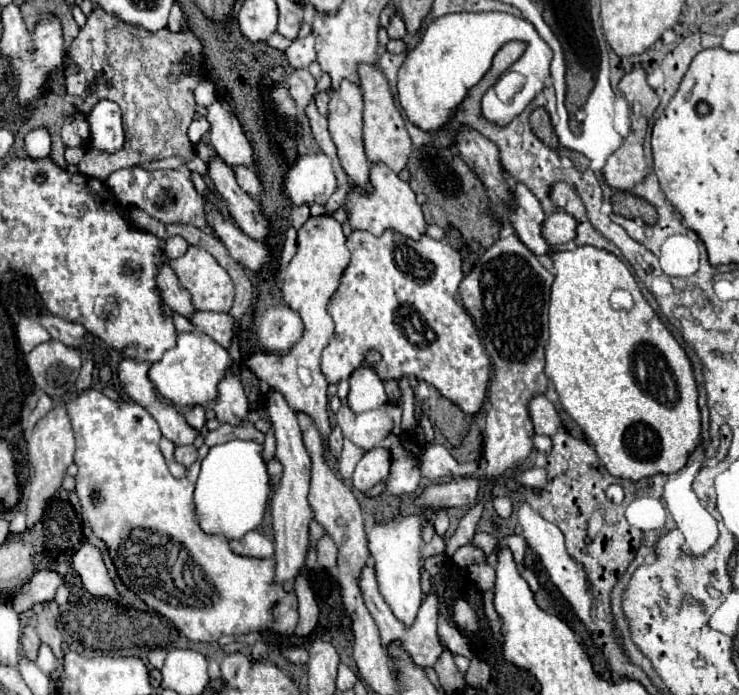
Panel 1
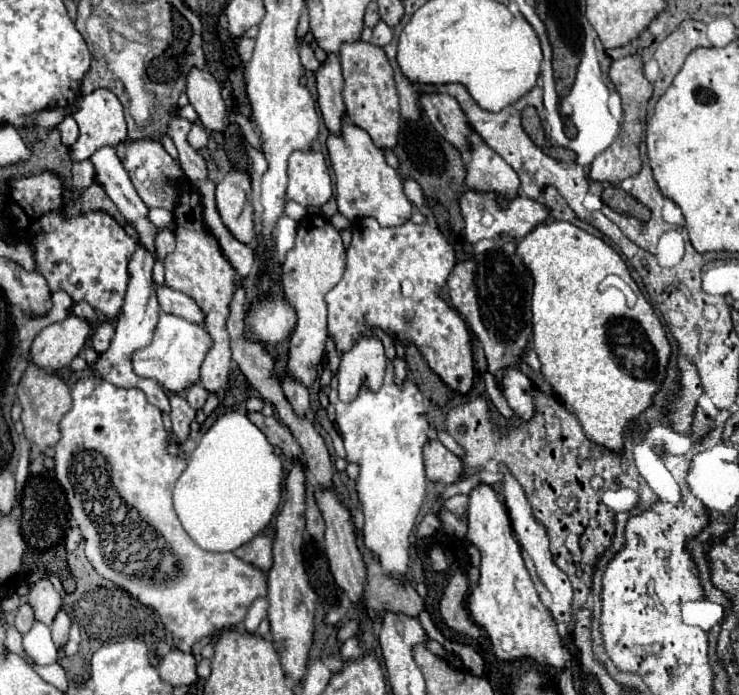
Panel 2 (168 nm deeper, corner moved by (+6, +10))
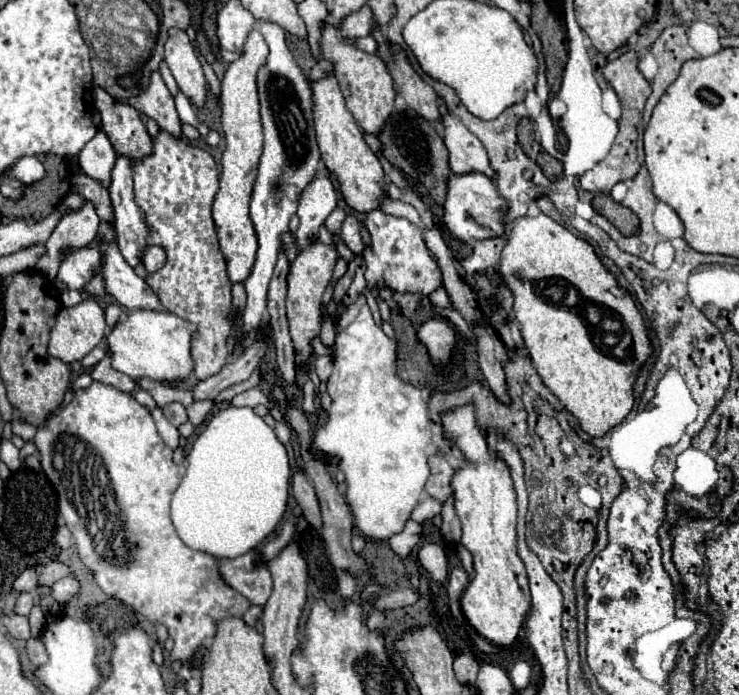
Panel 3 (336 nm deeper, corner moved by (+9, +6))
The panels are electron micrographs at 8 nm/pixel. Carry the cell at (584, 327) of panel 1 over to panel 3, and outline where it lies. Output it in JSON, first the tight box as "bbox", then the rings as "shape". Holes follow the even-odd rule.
{"bbox":[498,214,652,436],"shape":[[[546,214],[522,216],[512,222],[512,230],[500,254],[498,272],[514,294],[514,316],[520,322],[522,340],[542,382],[566,410],[580,420],[584,432],[590,436],[604,436],[632,410],[632,384],[638,364],[644,364],[652,352],[642,314],[634,300],[628,294],[624,296],[625,291],[616,286],[616,278],[602,266],[586,240],[576,238]]]}

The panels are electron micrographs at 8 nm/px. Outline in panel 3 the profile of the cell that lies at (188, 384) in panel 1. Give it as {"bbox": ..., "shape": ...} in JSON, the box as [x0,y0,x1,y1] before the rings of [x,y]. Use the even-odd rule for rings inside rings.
{"bbox":[106,310,196,382],"shape":[[[130,310],[116,326],[110,328],[106,342],[112,356],[112,368],[130,378],[152,378],[158,382],[172,382],[188,378],[194,360],[190,356],[190,338],[196,334],[196,326],[178,318],[176,314],[160,310]]]}

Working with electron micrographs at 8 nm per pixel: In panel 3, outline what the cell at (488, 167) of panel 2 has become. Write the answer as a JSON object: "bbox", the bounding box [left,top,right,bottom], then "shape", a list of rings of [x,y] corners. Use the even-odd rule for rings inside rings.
{"bbox":[440,114,496,178],"shape":[[[442,114],[440,126],[444,132],[444,144],[448,148],[450,170],[454,174],[482,172],[490,178],[496,176],[496,172],[490,168],[490,160],[482,142],[474,138],[474,134],[470,134],[470,130],[466,130],[466,126],[454,114]]]}

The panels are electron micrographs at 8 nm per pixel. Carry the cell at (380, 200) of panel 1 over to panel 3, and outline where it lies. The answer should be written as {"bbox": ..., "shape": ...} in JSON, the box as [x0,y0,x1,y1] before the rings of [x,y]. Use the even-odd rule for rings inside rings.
{"bbox":[308,76,386,212],"shape":[[[326,76],[320,80],[308,80],[312,88],[314,102],[314,122],[316,122],[316,140],[322,152],[322,160],[328,170],[336,174],[340,182],[340,190],[346,198],[346,204],[358,212],[370,212],[380,206],[380,198],[386,194],[384,170],[376,158],[376,154],[368,148],[362,138],[362,130],[356,124],[354,116],[348,112],[344,96],[340,92],[338,80],[334,76]]]}

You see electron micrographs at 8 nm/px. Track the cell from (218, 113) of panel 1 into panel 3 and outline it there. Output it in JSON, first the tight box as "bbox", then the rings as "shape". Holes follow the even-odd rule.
{"bbox":[164,28,206,106],"shape":[[[170,28],[164,44],[166,64],[172,70],[180,90],[192,100],[194,106],[204,106],[206,100],[206,78],[196,56],[196,50],[184,30]]]}

